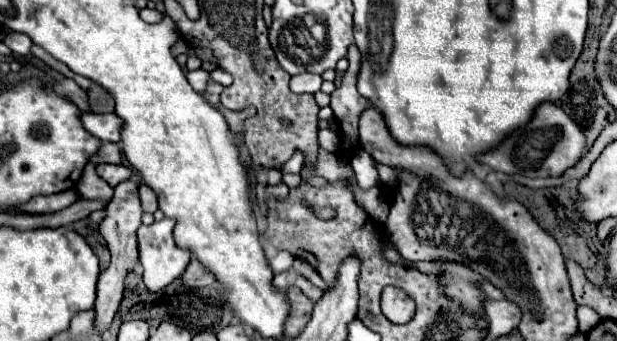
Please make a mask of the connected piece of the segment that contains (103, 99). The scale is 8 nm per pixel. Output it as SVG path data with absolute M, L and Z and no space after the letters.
M67 65L61 67L61 75L71 77L81 89L87 91L87 95L89 95L89 107L91 107L93 113L111 113L113 111L113 99L109 97L109 93L105 93L105 89L97 87L93 81L85 79L85 77L77 77L75 73L69 71Z

